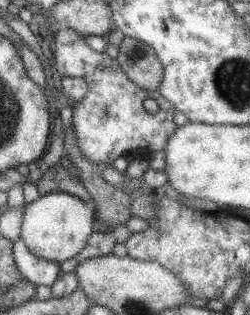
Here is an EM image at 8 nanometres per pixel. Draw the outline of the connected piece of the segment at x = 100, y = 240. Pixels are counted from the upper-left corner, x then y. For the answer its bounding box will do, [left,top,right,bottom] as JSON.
[65,224,132,269]

